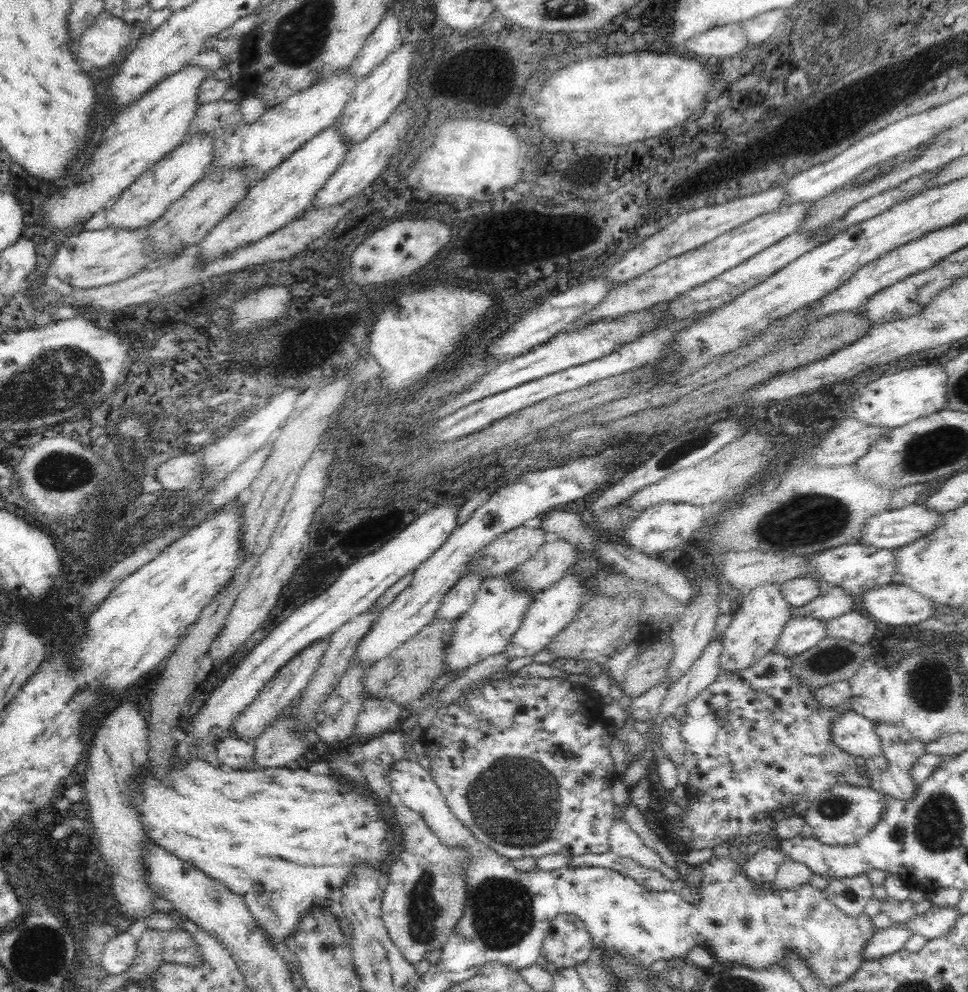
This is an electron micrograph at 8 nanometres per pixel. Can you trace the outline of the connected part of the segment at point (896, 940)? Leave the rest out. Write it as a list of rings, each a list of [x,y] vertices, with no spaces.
[[[894,923],[886,930],[876,931],[867,941],[867,946],[861,953],[861,960],[864,962],[893,954],[903,949],[911,936],[911,931],[902,923]]]

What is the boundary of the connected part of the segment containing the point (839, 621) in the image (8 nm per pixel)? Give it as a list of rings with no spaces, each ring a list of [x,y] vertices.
[[[857,609],[844,612],[836,618],[822,621],[822,623],[824,623],[828,637],[842,638],[842,640],[850,640],[856,644],[867,645],[876,632],[873,621],[872,618],[865,616]]]

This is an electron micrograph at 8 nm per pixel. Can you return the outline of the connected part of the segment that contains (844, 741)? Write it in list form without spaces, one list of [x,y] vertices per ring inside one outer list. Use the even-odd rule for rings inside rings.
[[[847,710],[832,720],[830,741],[853,757],[866,759],[869,756],[878,756],[880,741],[878,741],[873,723],[862,715]]]

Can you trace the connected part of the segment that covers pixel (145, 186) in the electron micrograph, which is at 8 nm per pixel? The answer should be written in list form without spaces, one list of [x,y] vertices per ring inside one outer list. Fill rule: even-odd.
[[[206,133],[196,135],[186,142],[182,141],[173,151],[141,174],[126,190],[121,191],[119,200],[106,212],[108,227],[136,230],[140,226],[150,226],[152,222],[156,222],[166,212],[166,208],[212,168],[212,148],[212,139]]]

